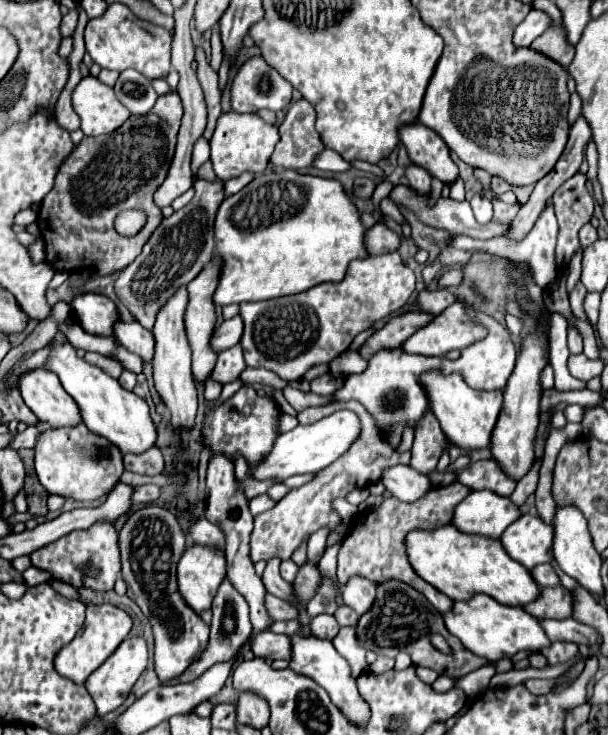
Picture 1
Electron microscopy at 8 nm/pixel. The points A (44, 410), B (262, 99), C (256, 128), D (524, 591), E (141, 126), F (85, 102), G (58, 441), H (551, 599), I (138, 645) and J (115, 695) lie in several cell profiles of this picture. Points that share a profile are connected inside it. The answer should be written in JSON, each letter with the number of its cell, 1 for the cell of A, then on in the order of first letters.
{"A":1,"B":2,"C":3,"D":4,"E":5,"F":6,"G":7,"H":8,"I":9,"J":9}

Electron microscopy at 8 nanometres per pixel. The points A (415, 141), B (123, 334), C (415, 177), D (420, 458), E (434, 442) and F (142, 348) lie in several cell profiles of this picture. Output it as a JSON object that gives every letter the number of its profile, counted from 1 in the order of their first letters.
{"A":1,"B":2,"C":3,"D":4,"E":4,"F":2}

